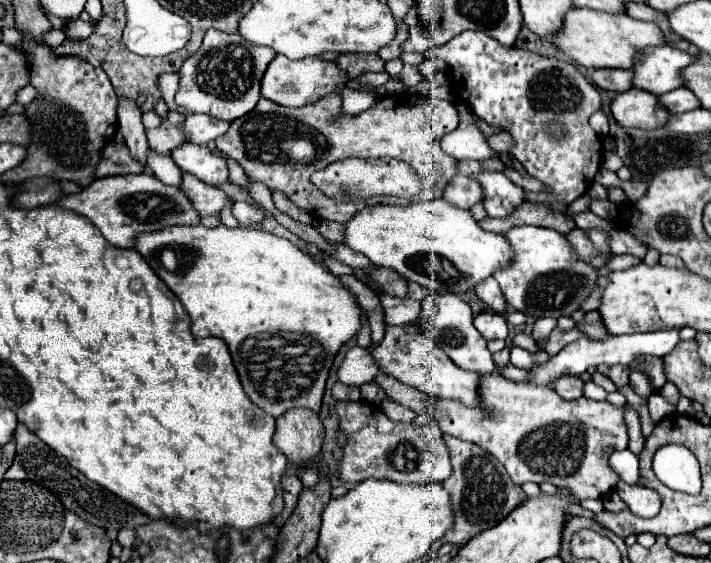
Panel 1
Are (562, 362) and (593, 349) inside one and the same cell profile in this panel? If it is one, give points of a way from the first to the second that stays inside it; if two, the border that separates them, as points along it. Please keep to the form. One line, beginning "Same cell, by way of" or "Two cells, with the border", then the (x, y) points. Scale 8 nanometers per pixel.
Same cell, by way of (577, 357)

